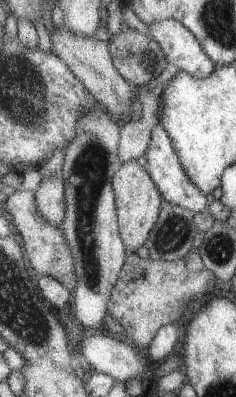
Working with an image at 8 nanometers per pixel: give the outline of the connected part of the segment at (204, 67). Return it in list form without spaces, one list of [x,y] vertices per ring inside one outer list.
[[[175,19],[152,21],[146,24],[146,31],[161,47],[167,63],[185,71],[190,77],[202,79],[217,67],[192,33]]]

